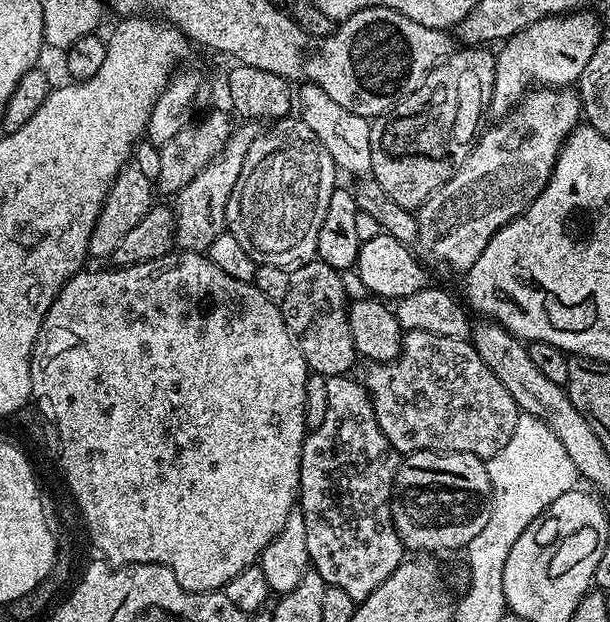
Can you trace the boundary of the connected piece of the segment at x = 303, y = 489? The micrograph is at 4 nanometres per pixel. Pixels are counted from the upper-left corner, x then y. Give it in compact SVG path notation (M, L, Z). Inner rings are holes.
M344 375L342 377L327 378L327 409L325 419L316 429L310 430L307 439L303 443L303 454L301 455L301 475L299 476L299 500L297 502L298 512L302 513L305 519L305 539L309 543L309 559L311 560L310 568L317 575L321 575L321 579L325 579L325 583L333 587L341 587L341 591L349 594L349 599L353 599L356 603L364 601L369 595L373 595L373 591L377 591L377 587L381 587L381 583L385 583L385 579L389 579L389 575L393 575L393 571L398 565L405 560L405 550L403 540L397 535L395 524L391 518L391 495L395 488L395 476L399 470L401 455L389 443L384 433L377 423L376 413L373 411L371 397L367 393L366 387L362 380L356 379L354 376Z

